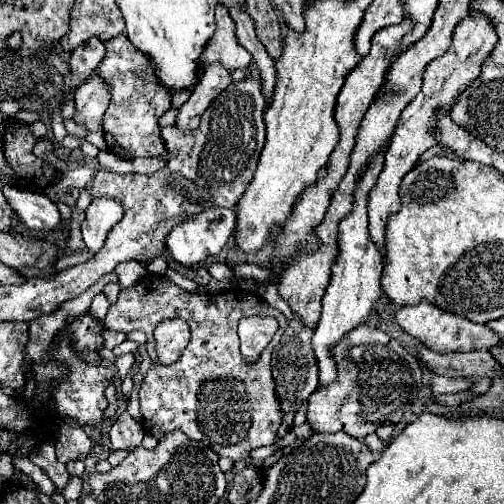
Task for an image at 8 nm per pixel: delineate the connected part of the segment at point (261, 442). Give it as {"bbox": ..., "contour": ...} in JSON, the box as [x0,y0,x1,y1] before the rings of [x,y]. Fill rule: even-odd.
{"bbox":[105,274,287,460],"contour":[[[147,274],[135,286],[121,290],[117,302],[111,304],[111,308],[105,316],[105,326],[109,330],[121,330],[121,332],[131,332],[131,330],[145,332],[147,334],[147,354],[149,354],[149,358],[157,358],[153,330],[161,322],[171,320],[171,318],[181,318],[189,324],[191,342],[177,362],[173,364],[159,364],[157,360],[151,362],[151,368],[145,374],[141,388],[139,388],[139,402],[141,402],[141,414],[145,418],[145,422],[143,422],[145,432],[155,436],[157,440],[161,440],[171,430],[181,428],[181,432],[187,434],[191,440],[203,442],[215,454],[227,456],[231,460],[243,460],[249,456],[249,452],[253,448],[275,444],[277,430],[283,420],[283,412],[281,412],[281,400],[277,398],[275,382],[271,376],[271,350],[281,340],[281,334],[287,328],[287,318],[277,308],[269,306],[259,294],[249,292],[249,290],[231,288],[231,290],[223,290],[223,292],[197,294],[197,292],[185,292],[183,288],[173,284],[167,276]],[[257,314],[277,318],[279,330],[275,332],[269,346],[261,352],[261,356],[255,362],[251,362],[239,350],[237,322],[245,316],[257,316]]]}

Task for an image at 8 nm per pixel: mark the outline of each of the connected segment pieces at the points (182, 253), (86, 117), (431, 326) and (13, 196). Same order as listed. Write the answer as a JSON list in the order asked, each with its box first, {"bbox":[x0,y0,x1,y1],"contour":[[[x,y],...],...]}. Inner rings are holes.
[{"bbox":[167,208,237,264],"contour":[[[209,208],[205,212],[199,212],[195,216],[191,216],[189,220],[177,224],[169,236],[167,236],[167,248],[171,252],[171,256],[181,262],[181,264],[199,264],[203,262],[207,256],[215,256],[221,252],[221,248],[227,244],[229,236],[233,234],[237,224],[237,214],[233,208]]]},{"bbox":[73,72,111,130],"contour":[[[93,72],[83,80],[83,84],[75,92],[77,114],[73,120],[85,124],[87,130],[99,130],[109,100],[111,100],[111,86],[99,72]]]},{"bbox":[397,300,503,354],"contour":[[[421,300],[419,304],[411,304],[411,306],[401,306],[397,310],[397,322],[407,334],[411,334],[423,346],[427,346],[429,350],[435,350],[439,354],[457,352],[457,350],[467,352],[467,350],[473,350],[473,348],[491,348],[495,344],[503,344],[497,338],[497,334],[491,332],[489,328],[485,328],[483,324],[473,324],[467,318],[459,318],[451,312],[445,312],[429,300]]]},{"bbox":[3,184,61,230],"contour":[[[5,184],[3,194],[9,202],[9,206],[19,214],[21,222],[31,230],[55,230],[61,226],[61,212],[57,204],[35,192],[21,190],[19,186]]]}]

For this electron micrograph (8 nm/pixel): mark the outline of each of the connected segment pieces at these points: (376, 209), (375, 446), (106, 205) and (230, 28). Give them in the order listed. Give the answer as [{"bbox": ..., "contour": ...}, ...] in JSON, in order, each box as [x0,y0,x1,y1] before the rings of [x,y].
[{"bbox":[369,12,499,256],"contour":[[[471,12],[469,16],[459,20],[459,24],[455,26],[455,34],[453,34],[453,42],[451,42],[449,50],[441,58],[435,58],[425,68],[421,92],[401,112],[399,122],[395,126],[395,132],[391,134],[387,150],[383,154],[385,156],[383,170],[377,176],[377,184],[369,192],[369,234],[371,234],[371,240],[375,242],[375,246],[379,248],[379,252],[383,256],[387,254],[387,244],[385,244],[387,218],[391,214],[399,212],[399,206],[401,206],[401,196],[399,196],[401,180],[415,166],[419,156],[425,150],[429,150],[431,146],[437,144],[435,130],[437,130],[437,114],[439,114],[439,110],[443,108],[443,110],[449,112],[455,106],[459,94],[479,76],[481,64],[485,62],[487,54],[491,54],[491,50],[495,48],[497,42],[499,42],[499,36],[495,32],[495,26],[485,14]]]},{"bbox":[363,434,387,454],"contour":[[[369,434],[367,438],[363,438],[363,444],[367,444],[373,454],[381,454],[385,450],[385,446],[387,446],[387,442],[383,442],[377,434]]]},{"bbox":[81,196,123,256],"contour":[[[101,196],[101,198],[93,198],[93,202],[85,212],[87,216],[81,224],[81,232],[83,232],[85,246],[93,256],[97,254],[97,250],[103,248],[107,232],[123,218],[123,204],[115,198]]]},{"bbox":[201,4,251,70],"contour":[[[217,4],[215,20],[217,20],[217,32],[205,44],[201,62],[211,64],[211,62],[219,60],[227,66],[227,70],[247,68],[251,62],[251,54],[237,42],[235,24],[231,22],[231,16],[223,4]]]}]

